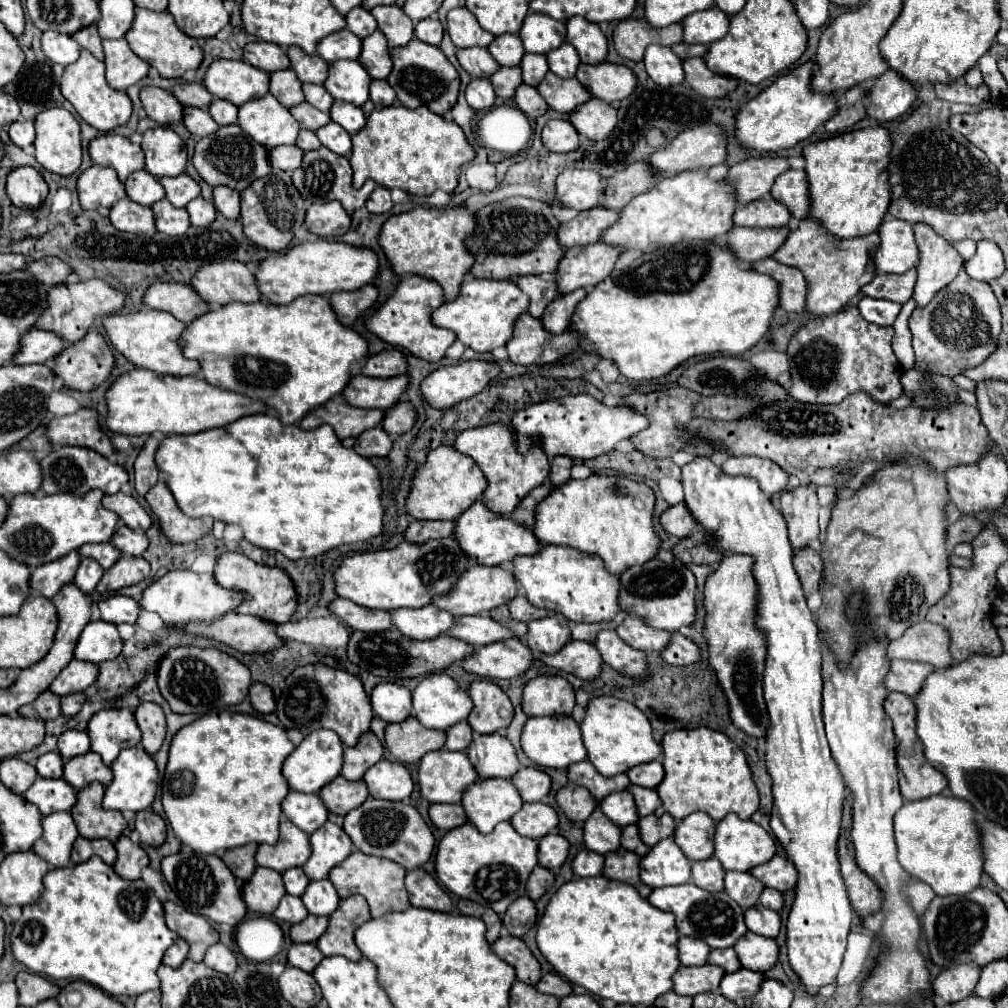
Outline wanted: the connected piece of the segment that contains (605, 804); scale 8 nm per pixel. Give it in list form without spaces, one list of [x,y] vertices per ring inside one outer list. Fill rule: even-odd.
[[[616,791],[616,793],[610,793],[608,797],[604,797],[600,801],[600,809],[604,811],[604,815],[614,821],[618,827],[626,827],[626,825],[632,825],[636,823],[640,817],[638,817],[638,811],[636,811],[636,803],[634,803],[634,797],[630,795],[630,791]]]

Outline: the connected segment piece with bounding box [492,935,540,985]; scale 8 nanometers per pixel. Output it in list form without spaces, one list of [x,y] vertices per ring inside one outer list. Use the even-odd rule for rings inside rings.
[[[502,935],[496,943],[492,943],[492,951],[510,963],[516,969],[516,975],[520,981],[536,985],[540,979],[540,963],[538,959],[530,953],[526,943],[518,937],[512,935]]]

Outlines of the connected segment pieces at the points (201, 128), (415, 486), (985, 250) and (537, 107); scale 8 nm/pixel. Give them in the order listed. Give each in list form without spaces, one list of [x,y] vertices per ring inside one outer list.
[[[186,107],[184,109],[184,125],[198,139],[218,131],[218,125],[214,123],[212,115],[204,109],[198,109],[198,107]]]
[[[438,447],[428,453],[422,469],[416,469],[406,499],[406,511],[414,519],[422,521],[456,521],[474,501],[482,497],[486,489],[486,477],[480,467],[474,465],[474,459],[454,451],[454,447]]]
[[[978,241],[978,249],[972,259],[964,263],[966,273],[978,281],[990,281],[1004,273],[1002,251],[990,241]]]
[[[520,85],[518,91],[516,91],[514,101],[532,119],[538,119],[540,115],[544,115],[550,109],[548,103],[538,93],[538,89],[536,87],[530,87],[530,85]]]

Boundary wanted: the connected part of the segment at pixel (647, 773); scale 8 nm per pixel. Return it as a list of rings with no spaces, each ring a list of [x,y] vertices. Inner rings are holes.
[[[650,761],[650,763],[646,763],[646,765],[632,767],[626,775],[630,777],[632,785],[656,789],[656,787],[660,785],[660,781],[664,779],[664,767],[662,767],[660,761]]]

